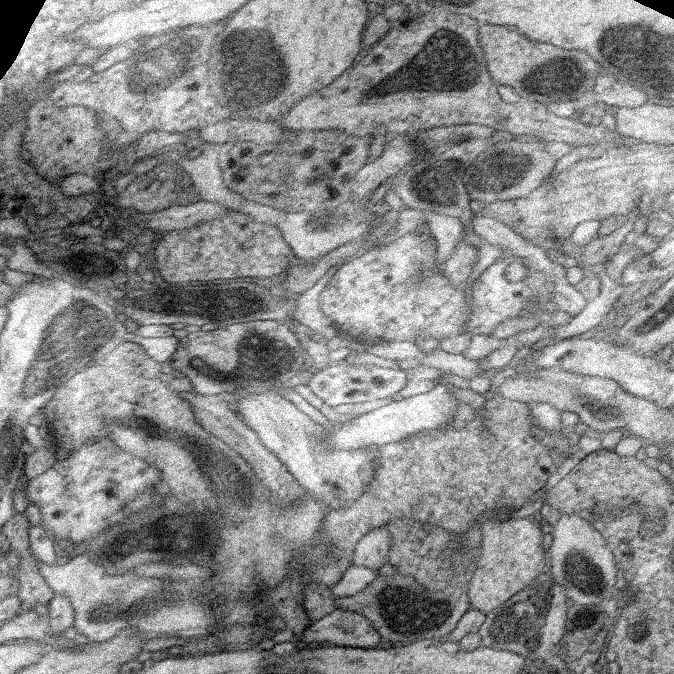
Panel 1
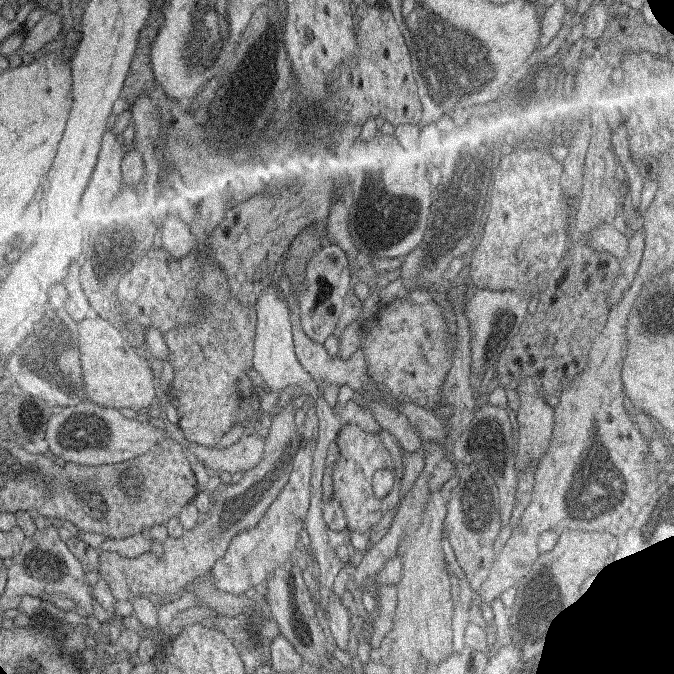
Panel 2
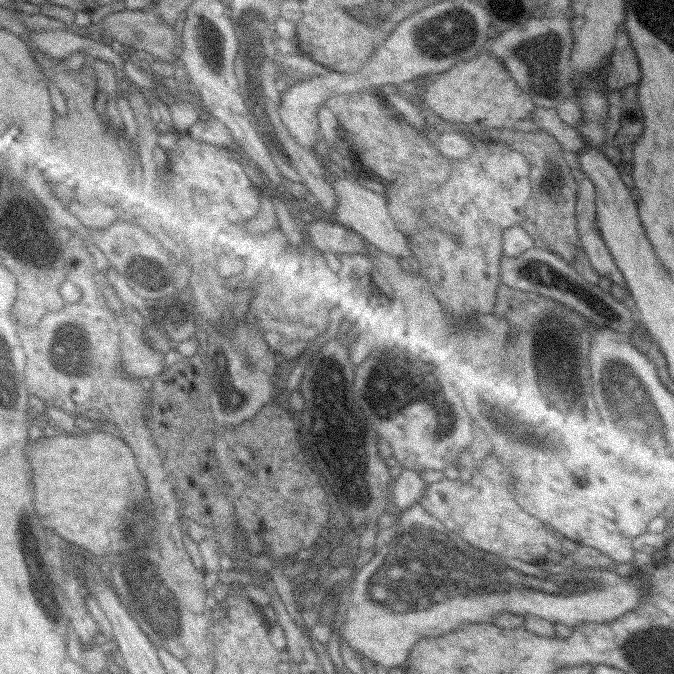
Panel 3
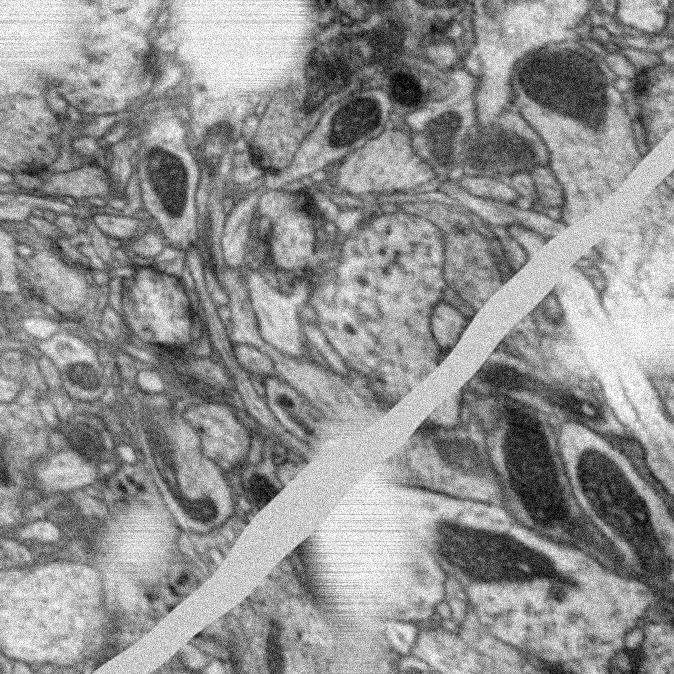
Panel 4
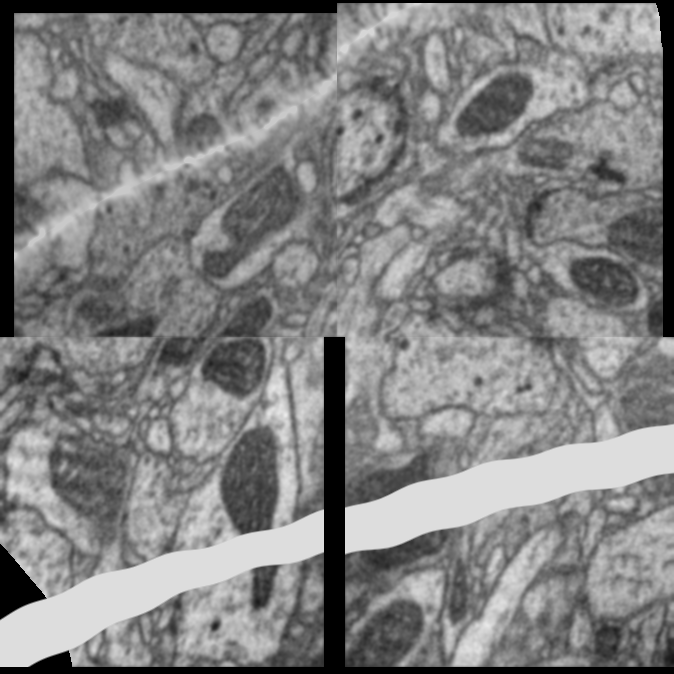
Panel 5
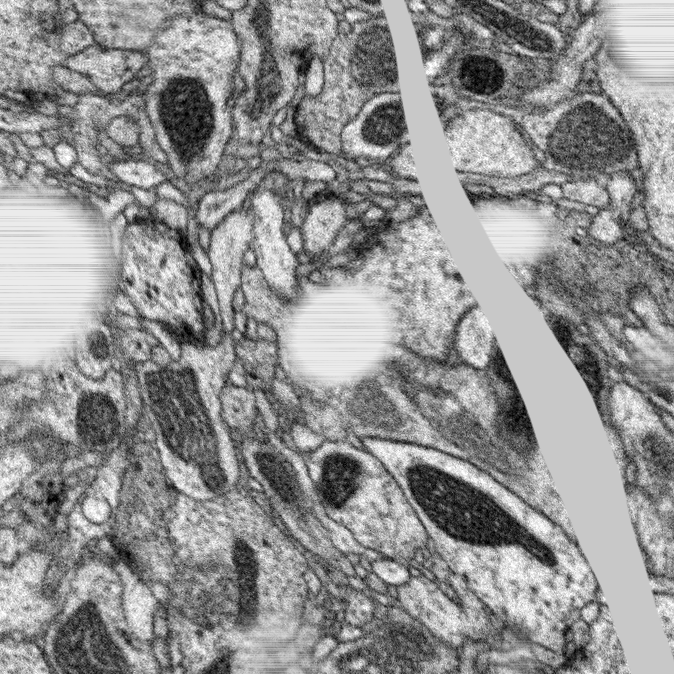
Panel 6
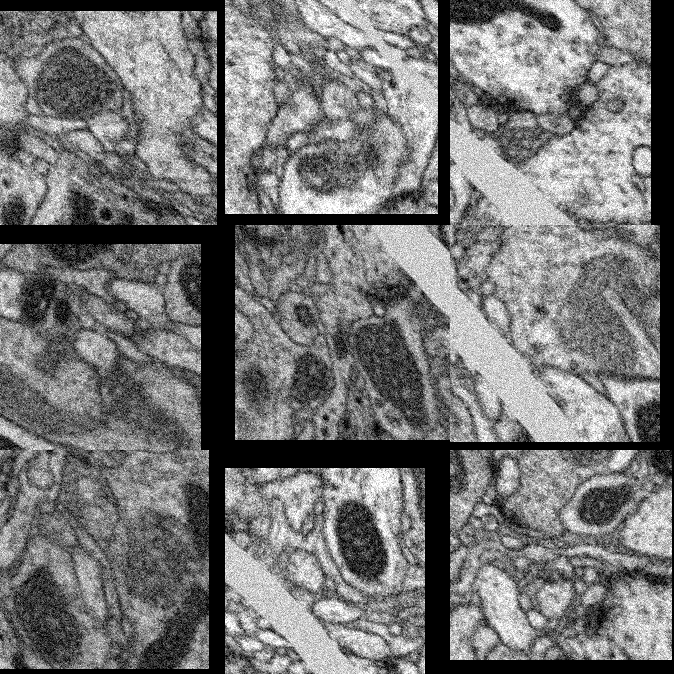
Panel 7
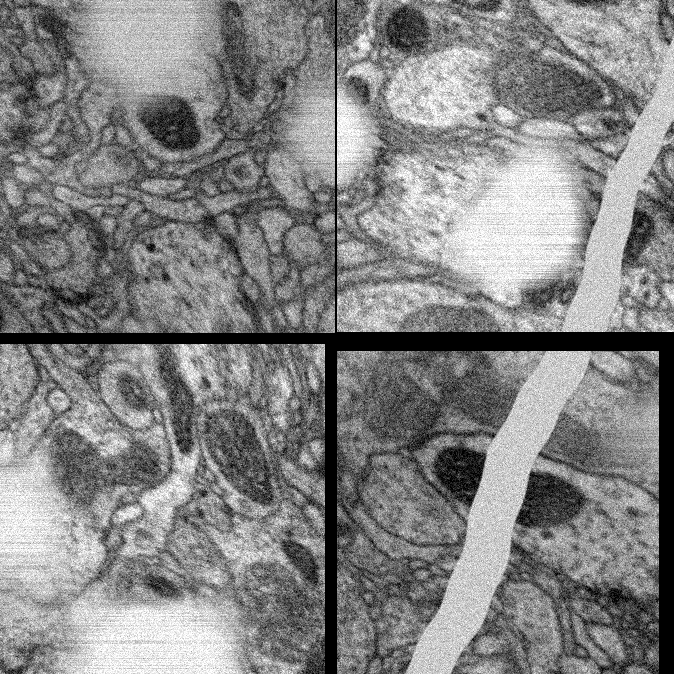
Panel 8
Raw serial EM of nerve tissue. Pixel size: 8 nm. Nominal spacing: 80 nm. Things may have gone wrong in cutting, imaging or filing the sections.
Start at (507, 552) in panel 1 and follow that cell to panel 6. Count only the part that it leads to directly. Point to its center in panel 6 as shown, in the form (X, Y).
(480, 143)

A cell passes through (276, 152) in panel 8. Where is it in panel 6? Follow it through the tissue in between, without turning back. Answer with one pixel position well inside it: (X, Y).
(276, 261)

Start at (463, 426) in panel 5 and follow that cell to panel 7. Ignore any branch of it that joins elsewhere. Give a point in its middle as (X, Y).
(5, 293)

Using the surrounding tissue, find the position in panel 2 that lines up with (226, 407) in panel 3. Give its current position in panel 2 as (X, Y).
(510, 322)

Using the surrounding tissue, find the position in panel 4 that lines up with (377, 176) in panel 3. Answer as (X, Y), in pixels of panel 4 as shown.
(290, 278)

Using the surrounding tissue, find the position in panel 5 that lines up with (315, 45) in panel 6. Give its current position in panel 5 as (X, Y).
(623, 174)

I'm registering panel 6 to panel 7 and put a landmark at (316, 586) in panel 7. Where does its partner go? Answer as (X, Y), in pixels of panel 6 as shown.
(126, 146)

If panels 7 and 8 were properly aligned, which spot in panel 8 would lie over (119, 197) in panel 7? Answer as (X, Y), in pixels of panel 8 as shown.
(644, 209)

